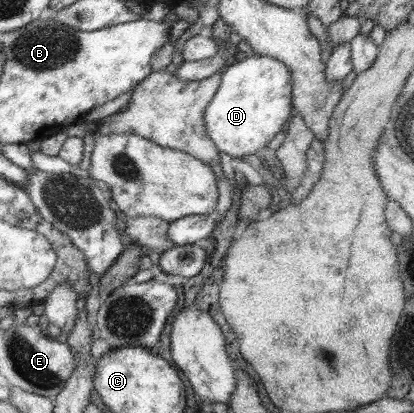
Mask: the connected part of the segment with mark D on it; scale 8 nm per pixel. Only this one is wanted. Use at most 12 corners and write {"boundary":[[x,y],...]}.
{"boundary":[[253,55],[204,111],[219,152],[254,154],[294,114],[290,70]]}

